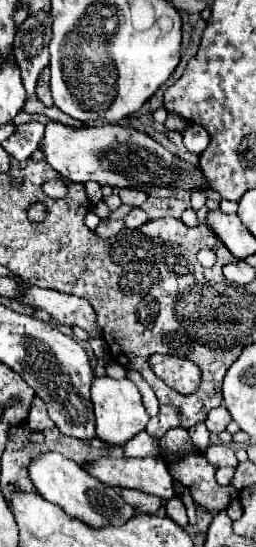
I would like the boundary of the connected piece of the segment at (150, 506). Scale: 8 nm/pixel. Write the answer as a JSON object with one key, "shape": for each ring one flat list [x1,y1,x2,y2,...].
{"shape":[[122,489,122,497,124,501,128,501,136,511,140,513,158,513,158,509,162,507,162,499,156,495,146,495,142,491,136,489]]}

